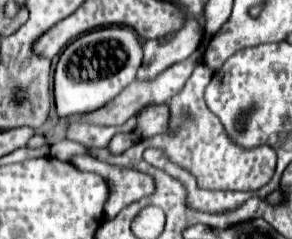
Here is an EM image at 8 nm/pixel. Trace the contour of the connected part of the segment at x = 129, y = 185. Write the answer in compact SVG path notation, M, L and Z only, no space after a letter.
M86 155L75 156L70 162L81 171L100 174L108 182L110 196L108 196L108 202L104 204L104 218L106 220L114 218L124 206L132 204L134 200L154 192L152 178L138 172L138 170L110 166L106 162Z

